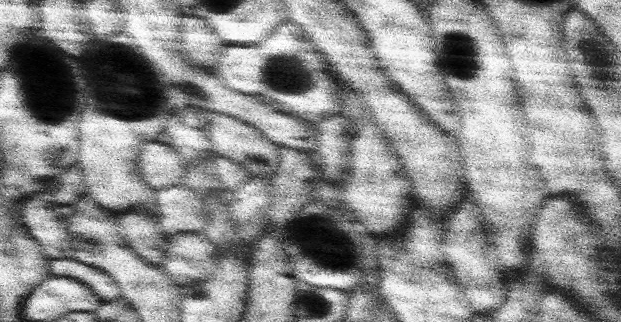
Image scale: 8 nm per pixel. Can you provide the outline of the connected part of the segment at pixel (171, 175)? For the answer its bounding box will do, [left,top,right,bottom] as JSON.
[138,141,187,184]

